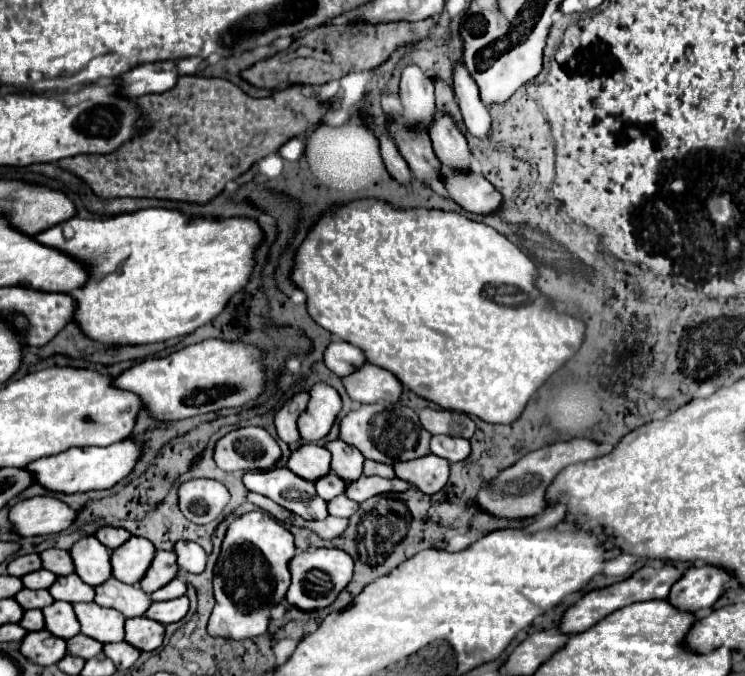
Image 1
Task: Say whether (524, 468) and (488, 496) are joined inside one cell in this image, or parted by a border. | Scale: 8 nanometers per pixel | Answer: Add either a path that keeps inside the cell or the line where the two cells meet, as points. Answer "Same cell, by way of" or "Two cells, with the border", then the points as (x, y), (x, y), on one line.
Same cell, by way of (499, 483)

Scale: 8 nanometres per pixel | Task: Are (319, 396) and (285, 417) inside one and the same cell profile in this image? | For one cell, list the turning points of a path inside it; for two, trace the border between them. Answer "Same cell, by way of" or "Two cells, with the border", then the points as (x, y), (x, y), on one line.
Two cells, with the border (301, 444), (302, 436), (300, 436), (300, 429), (298, 428), (298, 418), (308, 407), (310, 401), (308, 392)

